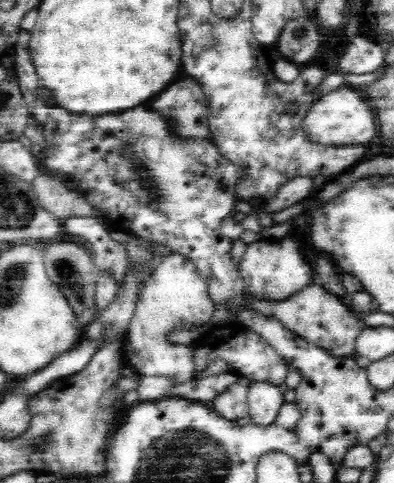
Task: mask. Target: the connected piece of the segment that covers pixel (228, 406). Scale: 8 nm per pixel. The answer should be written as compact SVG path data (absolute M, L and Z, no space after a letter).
M233 383L223 393L216 396L209 405L224 419L236 422L242 417L249 416L247 393L248 386Z

